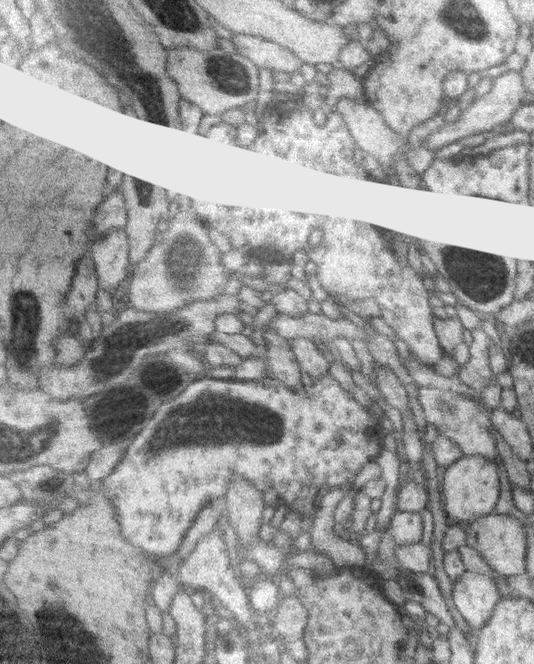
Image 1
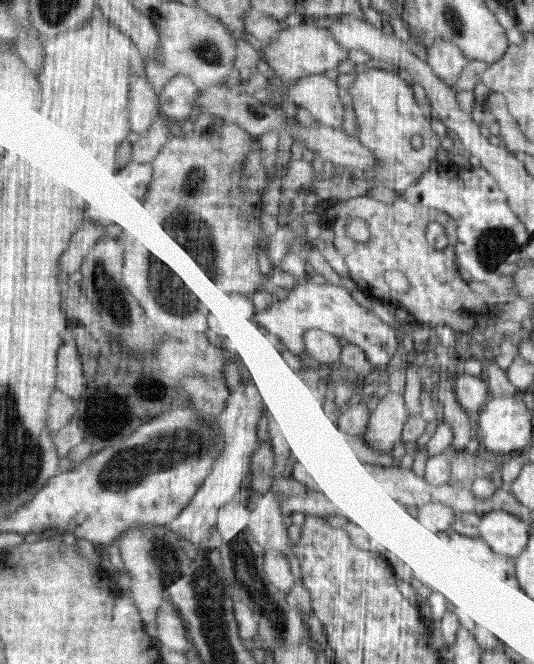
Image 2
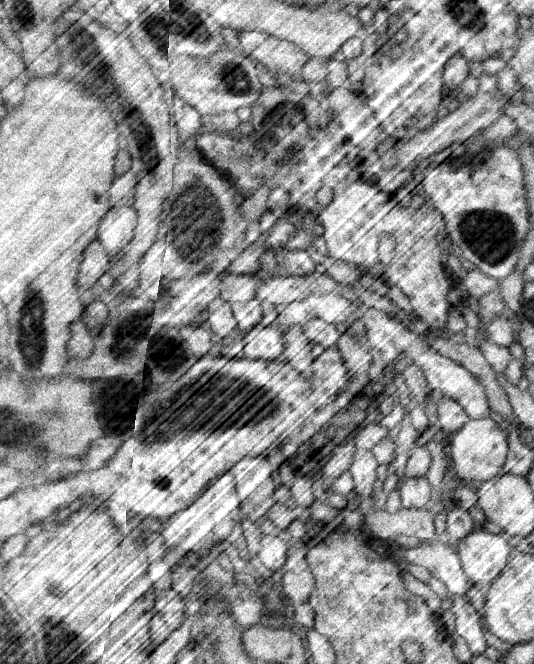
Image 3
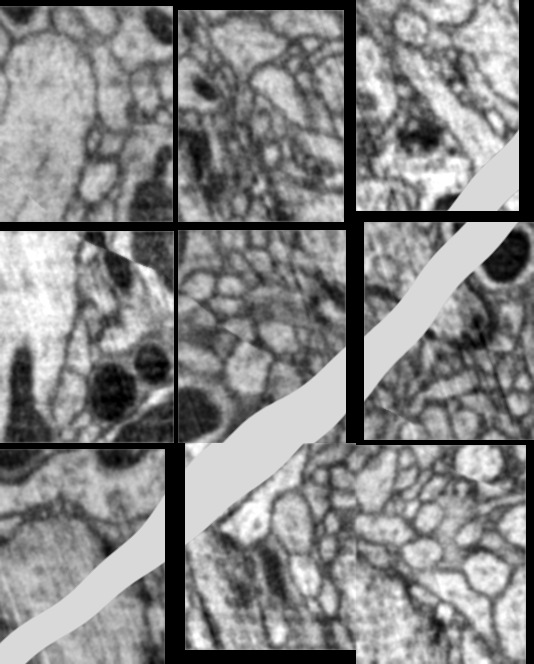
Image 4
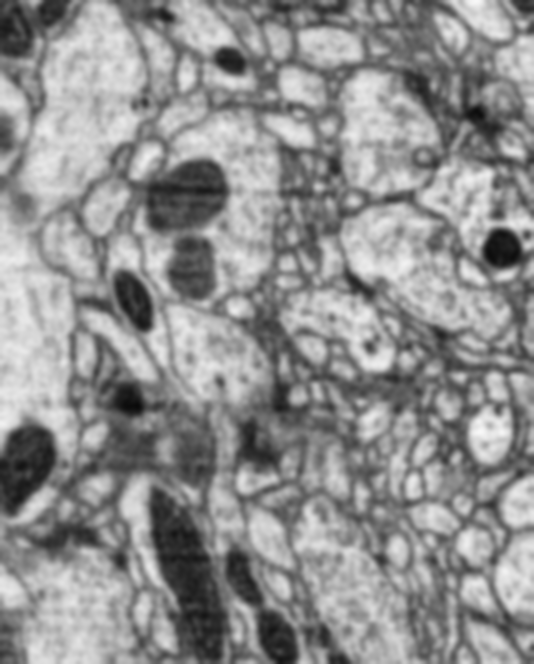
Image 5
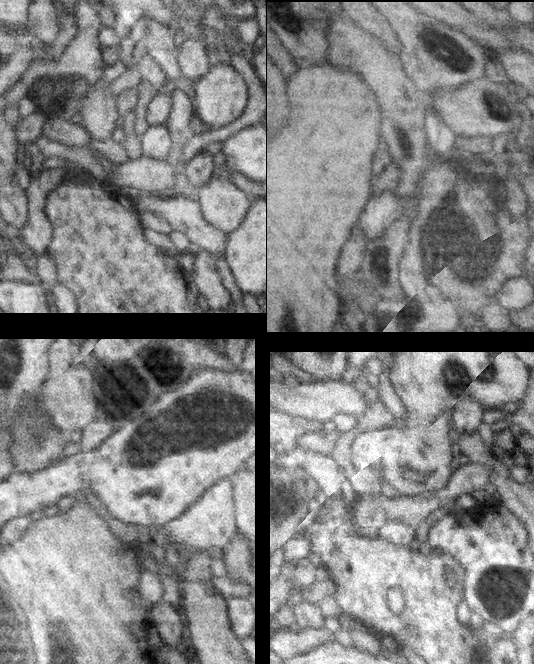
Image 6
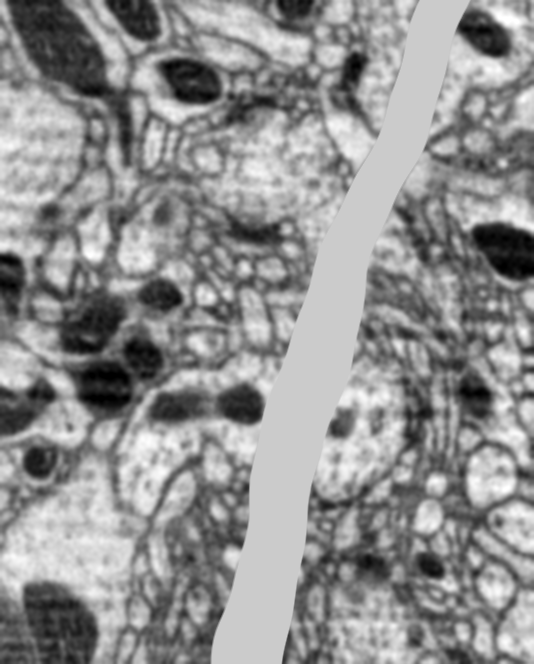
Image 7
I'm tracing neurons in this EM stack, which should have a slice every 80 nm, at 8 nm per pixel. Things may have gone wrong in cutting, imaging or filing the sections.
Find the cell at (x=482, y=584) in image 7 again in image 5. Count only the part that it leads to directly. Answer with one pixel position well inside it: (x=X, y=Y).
(x=474, y=543)

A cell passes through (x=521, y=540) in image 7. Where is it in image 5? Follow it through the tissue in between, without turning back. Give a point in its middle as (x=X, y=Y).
(x=521, y=505)

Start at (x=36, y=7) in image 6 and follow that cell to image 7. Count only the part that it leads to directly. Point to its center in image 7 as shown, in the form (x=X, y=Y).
(x=259, y=330)

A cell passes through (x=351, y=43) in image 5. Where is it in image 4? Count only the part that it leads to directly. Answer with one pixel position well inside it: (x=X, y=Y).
(x=246, y=41)

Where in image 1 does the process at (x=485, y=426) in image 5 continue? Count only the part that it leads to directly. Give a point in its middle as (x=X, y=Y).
(x=470, y=489)

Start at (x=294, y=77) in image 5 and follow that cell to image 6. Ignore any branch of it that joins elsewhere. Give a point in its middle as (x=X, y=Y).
(x=326, y=471)

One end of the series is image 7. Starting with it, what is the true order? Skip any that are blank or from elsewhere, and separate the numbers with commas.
7, 1, 3, 6, 4, 2, 5

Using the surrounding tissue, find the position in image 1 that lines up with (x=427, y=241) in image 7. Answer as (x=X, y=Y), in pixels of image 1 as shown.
(x=394, y=258)

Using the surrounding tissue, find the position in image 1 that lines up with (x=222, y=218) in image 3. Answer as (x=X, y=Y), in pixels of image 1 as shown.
(x=211, y=264)

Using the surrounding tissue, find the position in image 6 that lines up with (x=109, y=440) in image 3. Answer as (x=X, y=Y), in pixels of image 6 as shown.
(x=108, y=424)

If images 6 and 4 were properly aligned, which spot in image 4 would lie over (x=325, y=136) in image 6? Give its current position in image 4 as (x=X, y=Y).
(x=40, y=114)

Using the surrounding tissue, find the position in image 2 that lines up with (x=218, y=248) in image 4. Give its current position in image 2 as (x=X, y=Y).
(x=255, y=264)

